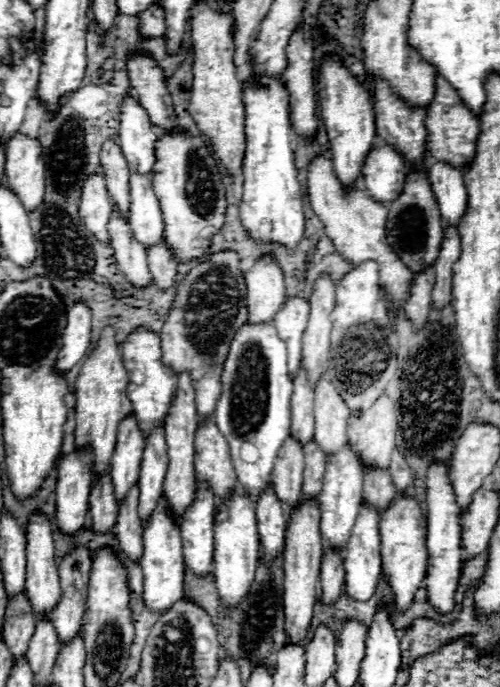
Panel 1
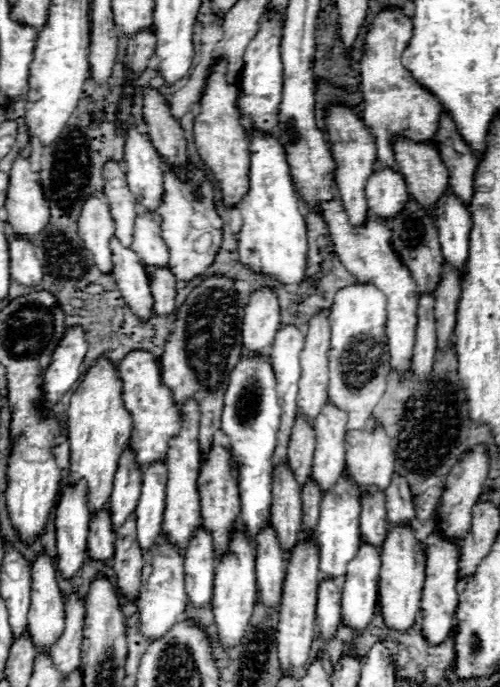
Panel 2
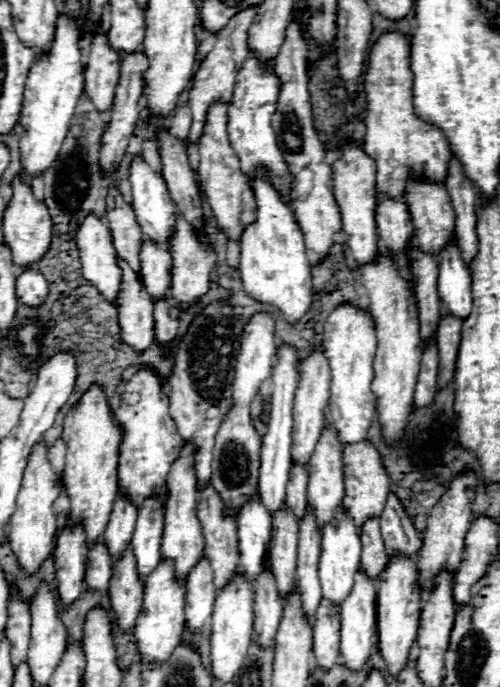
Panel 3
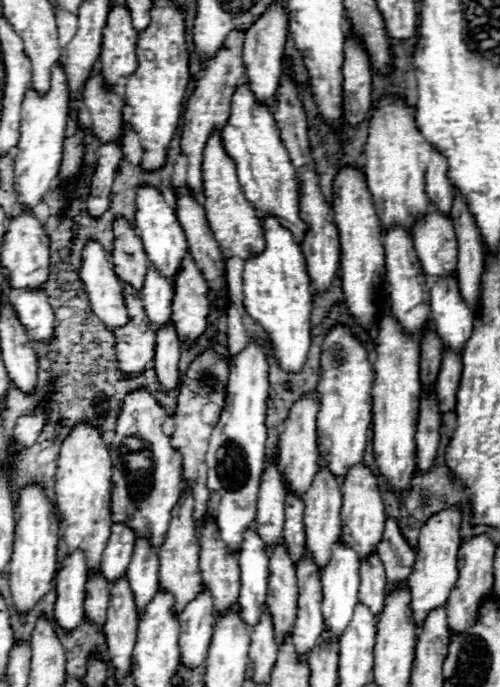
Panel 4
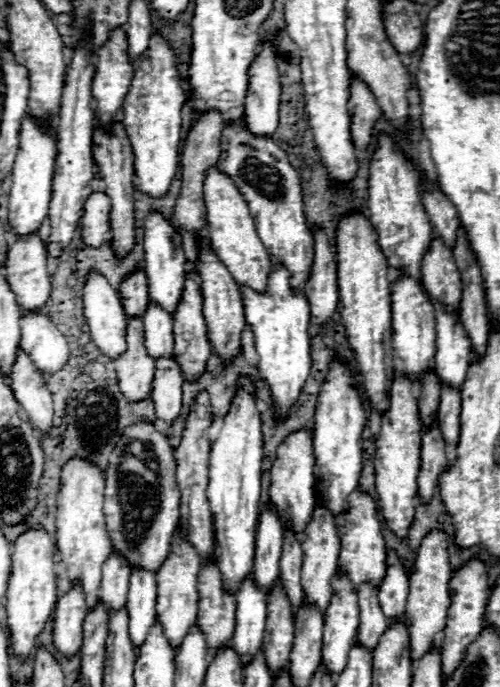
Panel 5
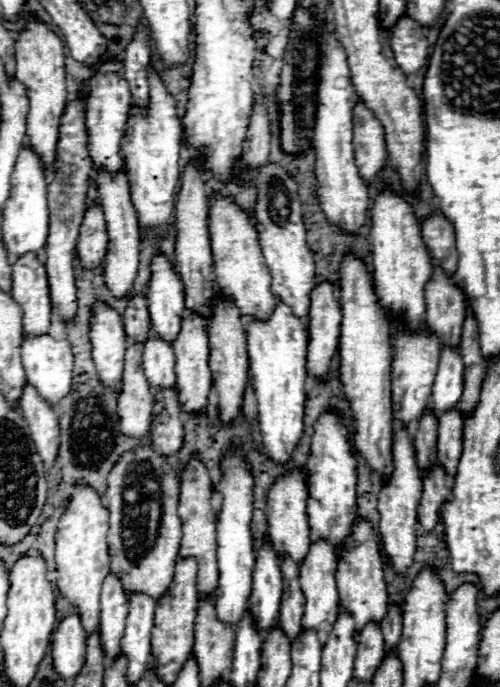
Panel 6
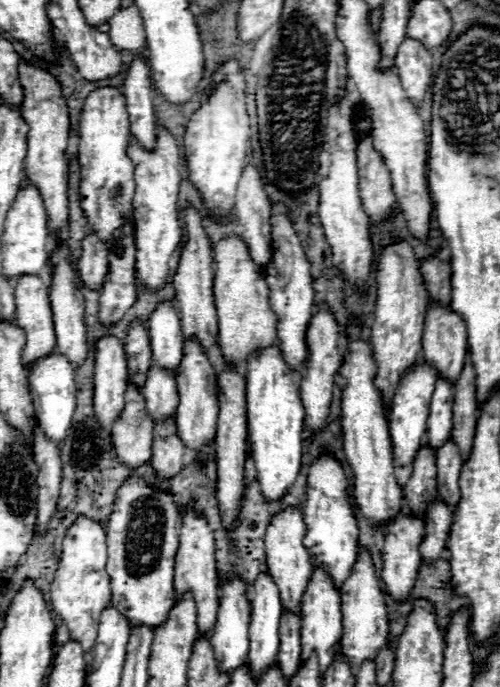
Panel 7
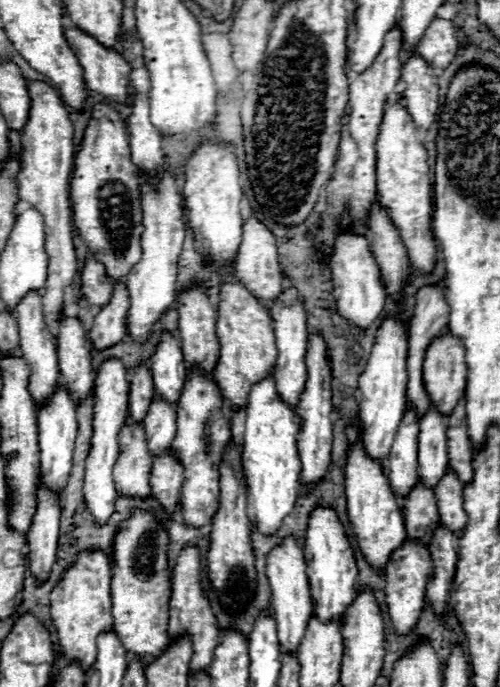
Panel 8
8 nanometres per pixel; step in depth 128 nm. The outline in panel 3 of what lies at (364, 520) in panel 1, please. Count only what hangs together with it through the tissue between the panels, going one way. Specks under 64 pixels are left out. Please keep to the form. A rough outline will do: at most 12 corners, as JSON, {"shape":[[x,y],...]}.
{"shape":[[364,566],[340,604],[340,654],[360,670],[378,642],[378,580]]}

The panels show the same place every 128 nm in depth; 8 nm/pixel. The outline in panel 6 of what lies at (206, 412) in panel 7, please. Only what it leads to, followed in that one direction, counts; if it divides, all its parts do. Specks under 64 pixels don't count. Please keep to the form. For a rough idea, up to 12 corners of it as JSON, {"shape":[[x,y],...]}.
{"shape":[[182,318],[176,388],[182,410],[208,404],[206,320]]}

